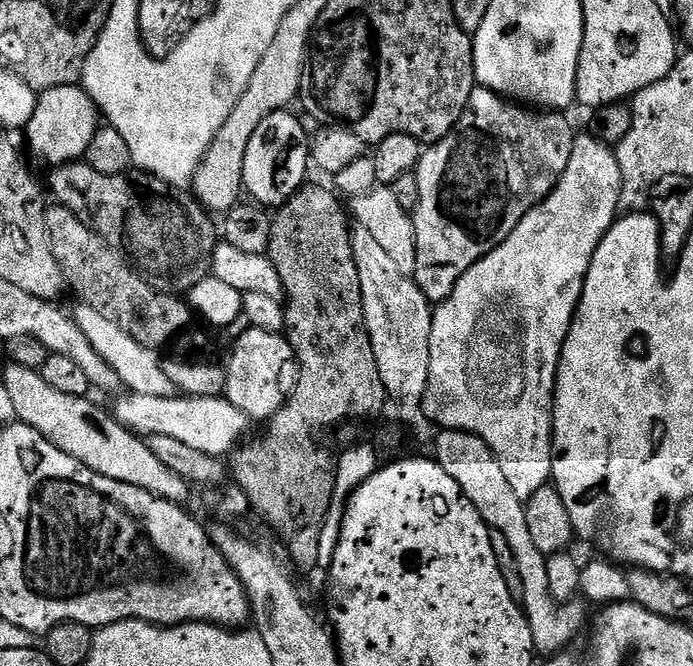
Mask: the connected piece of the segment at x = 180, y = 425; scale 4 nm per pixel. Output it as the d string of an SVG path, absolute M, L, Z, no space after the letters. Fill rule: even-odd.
M128 392L123 395L115 397L115 399L117 398L116 408L114 407L116 421L123 428L128 428L131 432L141 434L146 438L154 434L166 434L170 438L178 438L180 441L186 442L192 448L202 450L202 454L224 458L249 435L248 427L250 427L250 421L248 416L242 414L242 410L238 410L238 406L234 406L226 398L218 396L193 396L189 398L184 394L177 394L175 396L147 396L146 394L138 394L137 392Z

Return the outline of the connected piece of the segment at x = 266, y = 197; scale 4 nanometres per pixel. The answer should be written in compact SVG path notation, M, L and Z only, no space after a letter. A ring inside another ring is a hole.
M285 110L270 114L264 119L258 130L254 130L254 138L250 138L250 146L246 146L246 166L244 167L244 186L255 203L268 210L279 209L281 204L303 188L306 183L308 168L310 169L310 132L295 116L295 111Z

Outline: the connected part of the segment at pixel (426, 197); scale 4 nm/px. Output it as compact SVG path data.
M477 86L470 94L470 102L465 106L462 118L456 123L455 130L446 138L439 140L437 144L423 149L420 163L416 165L415 170L418 178L418 206L412 216L412 225L416 231L418 262L414 279L429 302L445 300L454 290L458 278L462 278L462 274L466 274L466 270L470 270L470 266L477 264L483 256L493 252L502 242L506 242L506 238L510 238L514 226L518 226L518 222L522 222L522 218L526 218L528 211L541 204L556 188L556 184L562 178L562 174L570 162L574 139L574 131L572 132L572 128L564 116L567 115L556 110L533 110L531 107L521 106L519 103L499 96L496 92L491 92L488 88Z

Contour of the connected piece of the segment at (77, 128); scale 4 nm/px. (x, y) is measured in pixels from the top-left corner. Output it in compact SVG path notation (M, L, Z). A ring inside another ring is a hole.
M80 84L54 86L36 97L34 118L30 118L26 129L28 148L48 166L71 164L83 158L101 124L100 110L85 88Z

